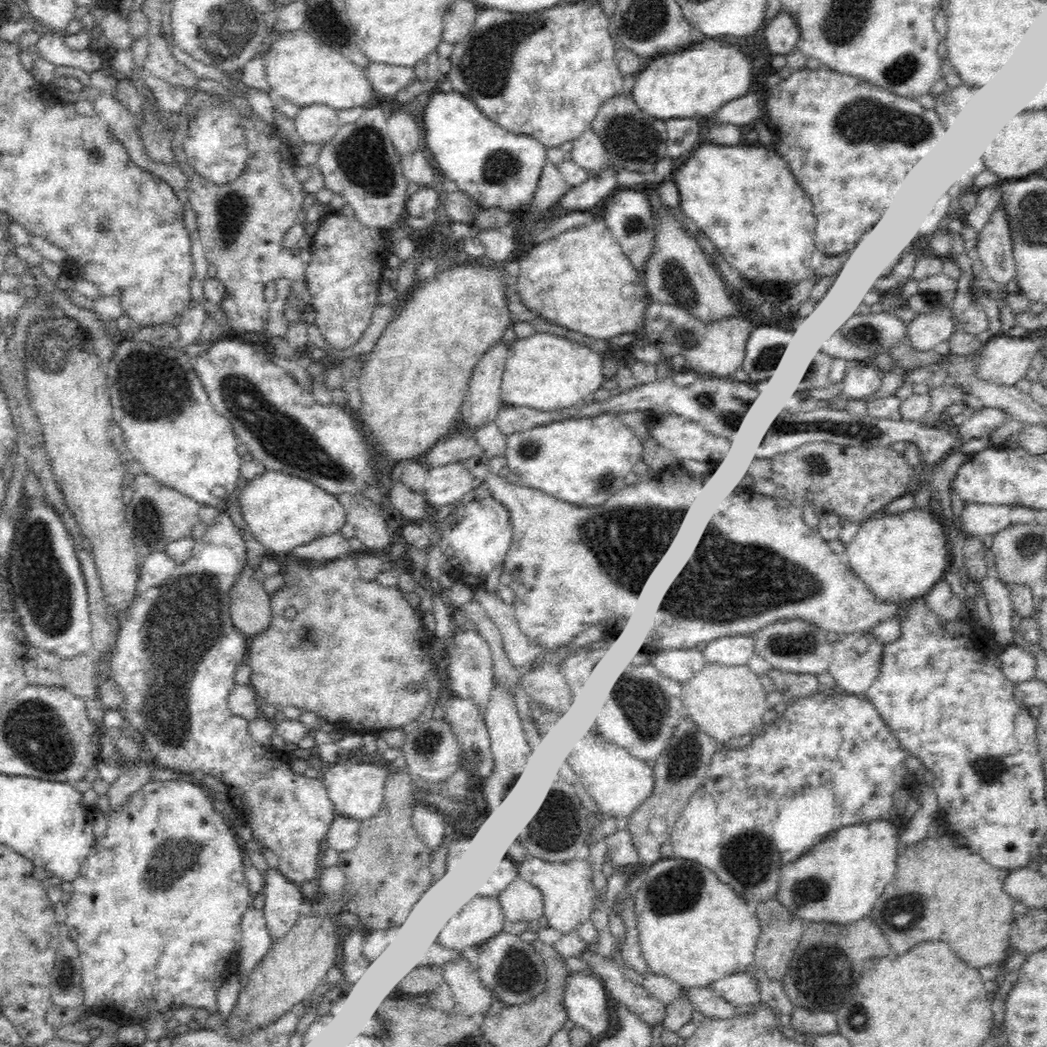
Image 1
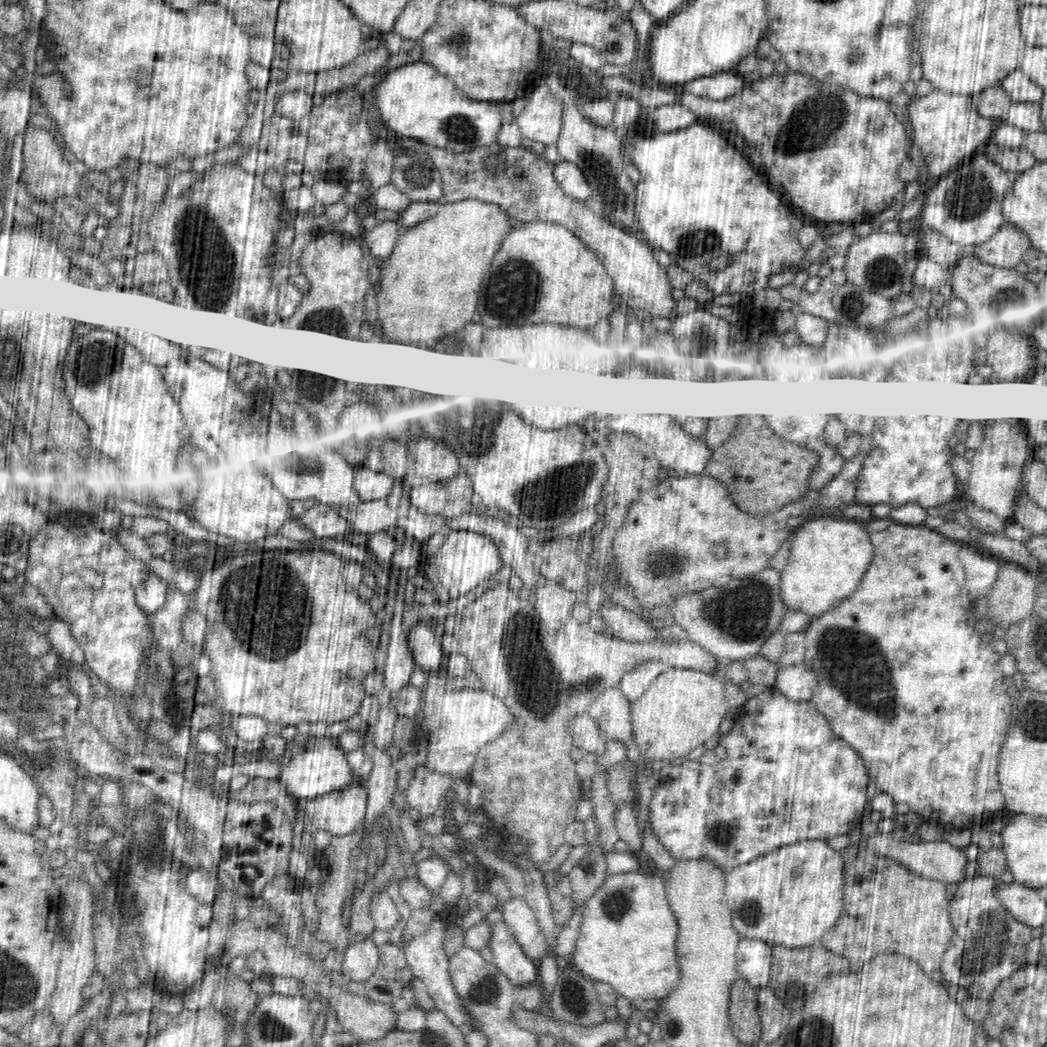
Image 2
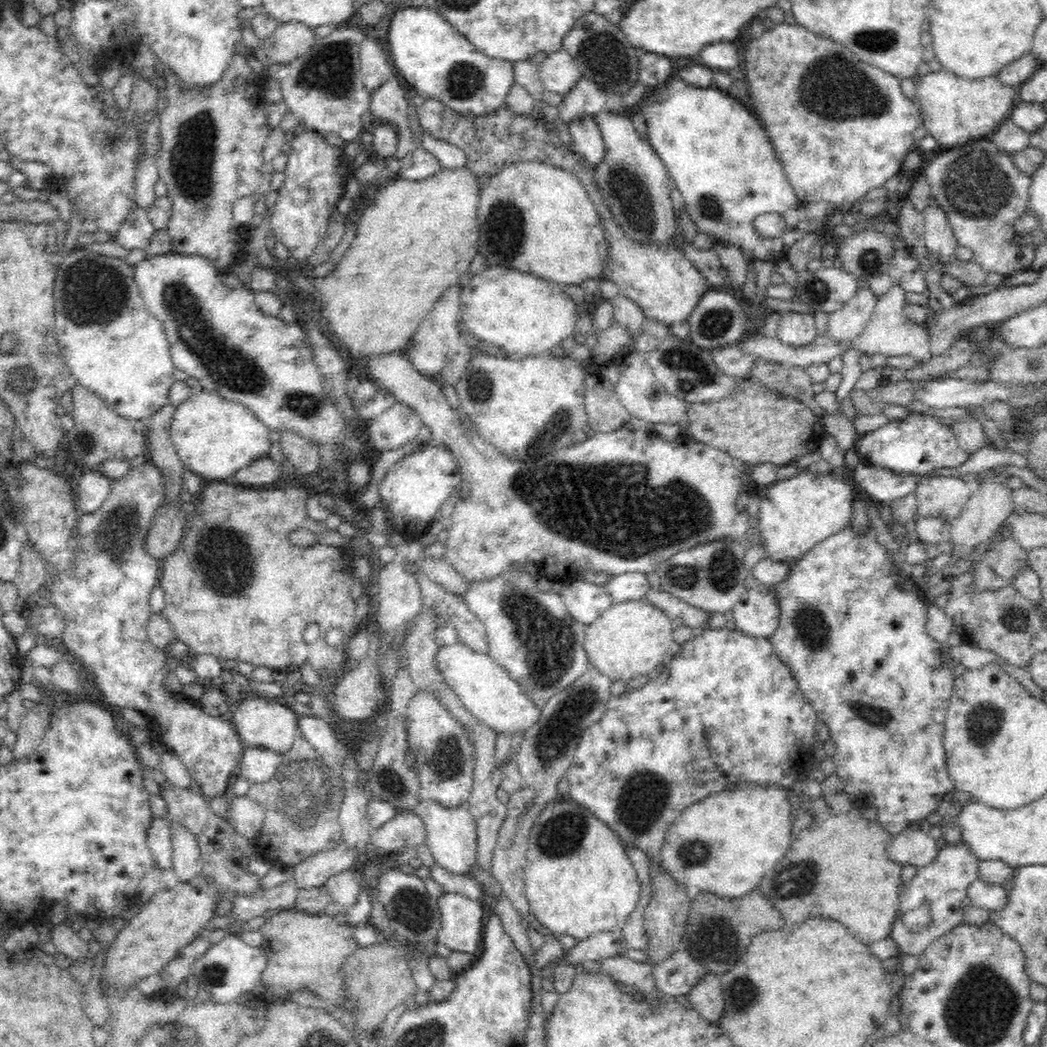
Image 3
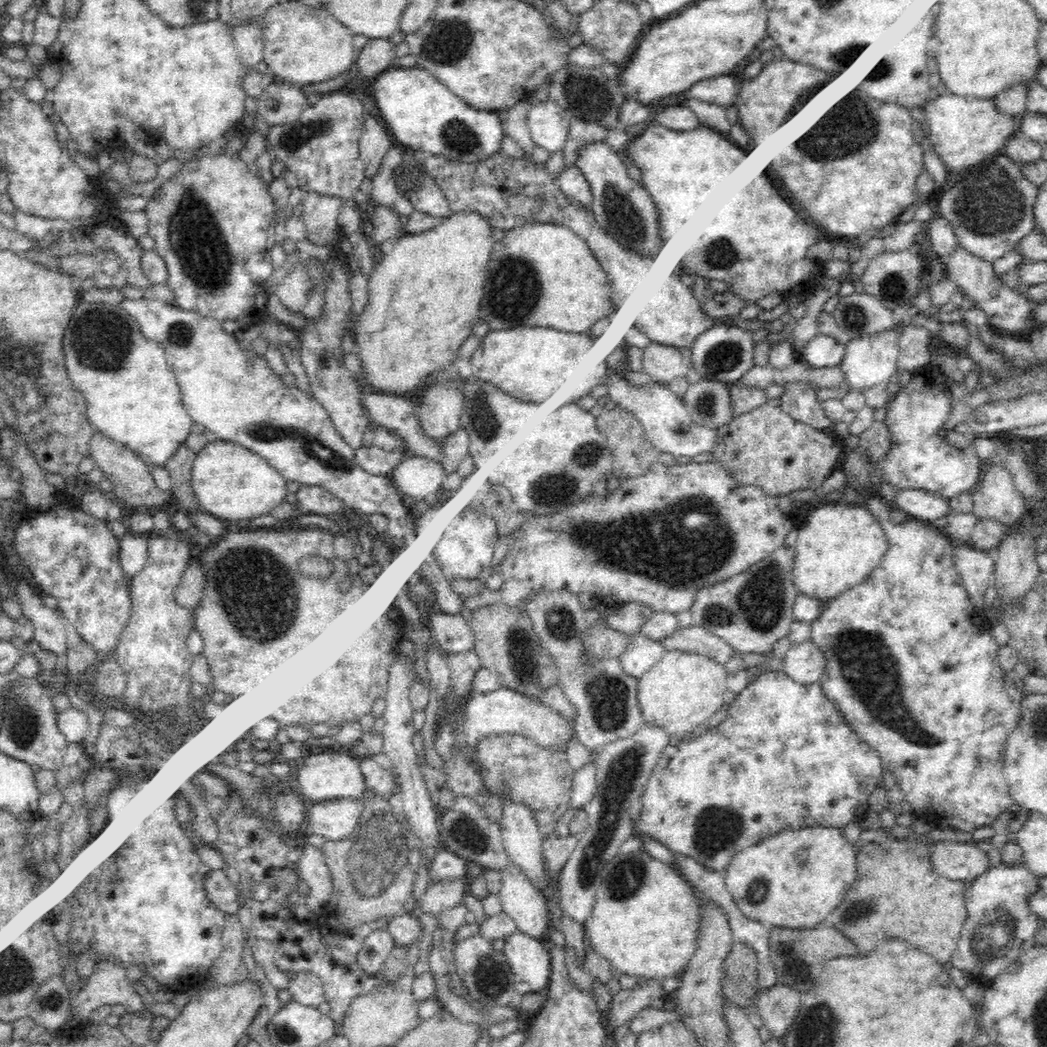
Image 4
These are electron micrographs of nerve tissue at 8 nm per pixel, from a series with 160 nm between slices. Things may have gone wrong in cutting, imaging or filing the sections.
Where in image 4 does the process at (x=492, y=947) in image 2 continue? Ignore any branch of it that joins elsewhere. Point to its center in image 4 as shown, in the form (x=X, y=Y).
(x=531, y=958)

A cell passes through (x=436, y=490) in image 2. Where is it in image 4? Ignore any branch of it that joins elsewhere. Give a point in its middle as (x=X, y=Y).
(x=418, y=478)

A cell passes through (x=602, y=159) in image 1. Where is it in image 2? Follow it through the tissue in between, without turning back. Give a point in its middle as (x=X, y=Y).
(x=541, y=119)

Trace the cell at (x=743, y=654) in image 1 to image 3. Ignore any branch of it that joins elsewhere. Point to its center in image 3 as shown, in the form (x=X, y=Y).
(x=635, y=586)

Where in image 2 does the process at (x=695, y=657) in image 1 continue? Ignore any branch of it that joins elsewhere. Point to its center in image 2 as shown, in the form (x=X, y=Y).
(x=635, y=681)

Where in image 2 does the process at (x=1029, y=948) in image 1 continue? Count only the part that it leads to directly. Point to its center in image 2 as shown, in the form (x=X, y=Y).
(x=989, y=944)

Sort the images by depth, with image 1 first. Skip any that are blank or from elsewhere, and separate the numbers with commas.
1, 3, 4, 2

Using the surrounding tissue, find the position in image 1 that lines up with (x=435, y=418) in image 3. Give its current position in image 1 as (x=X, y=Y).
(x=483, y=485)

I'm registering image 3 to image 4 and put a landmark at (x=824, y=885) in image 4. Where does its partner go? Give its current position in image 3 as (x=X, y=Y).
(x=753, y=864)

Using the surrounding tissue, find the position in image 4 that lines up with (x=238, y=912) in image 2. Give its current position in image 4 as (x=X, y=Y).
(x=240, y=913)

